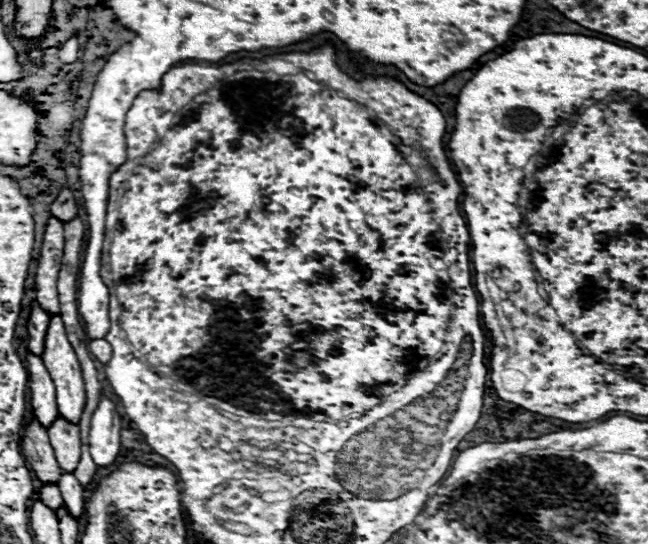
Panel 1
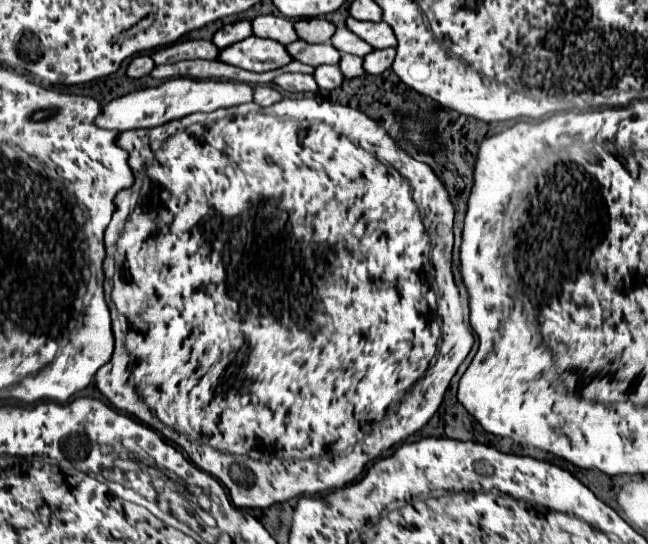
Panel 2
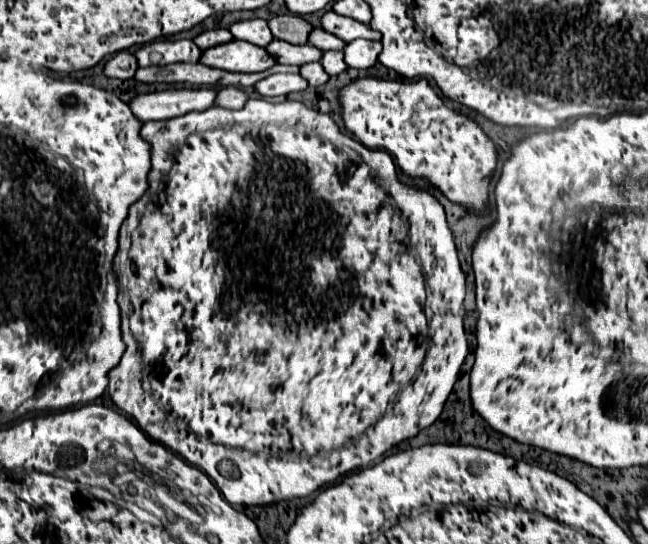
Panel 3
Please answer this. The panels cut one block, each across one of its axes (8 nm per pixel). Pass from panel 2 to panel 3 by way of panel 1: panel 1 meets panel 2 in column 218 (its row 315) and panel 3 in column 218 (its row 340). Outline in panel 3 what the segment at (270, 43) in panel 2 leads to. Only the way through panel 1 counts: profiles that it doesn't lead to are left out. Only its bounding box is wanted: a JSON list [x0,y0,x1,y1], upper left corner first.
[200,40,276,72]

